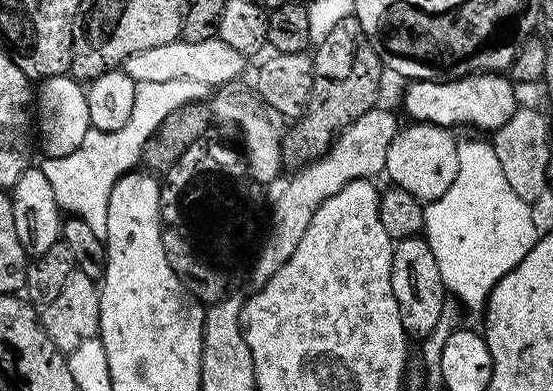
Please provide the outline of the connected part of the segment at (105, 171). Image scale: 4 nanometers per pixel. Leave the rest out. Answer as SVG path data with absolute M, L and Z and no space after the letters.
M192 79L136 84L133 111L125 126L117 131L99 131L90 127L81 145L69 156L41 160L41 172L49 184L52 199L58 203L62 211L81 217L92 227L93 234L99 239L106 239L109 194L112 193L112 188L119 177L136 165L137 150L143 148L145 141L173 110L204 99L206 92L208 95L208 85L193 82Z

